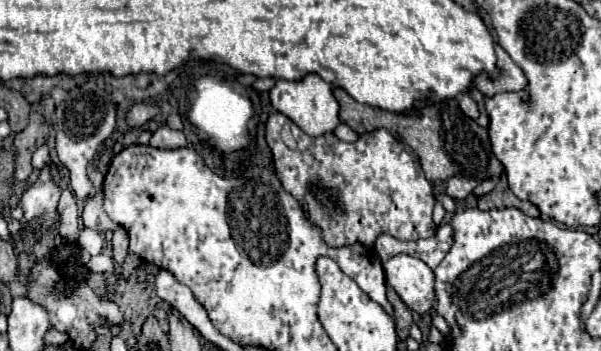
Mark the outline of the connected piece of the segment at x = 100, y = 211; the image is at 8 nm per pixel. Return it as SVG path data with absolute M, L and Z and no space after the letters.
M102 192L94 194L92 198L86 200L84 212L82 212L82 222L86 228L94 228L100 232L108 232L108 230L116 230L118 226L106 216L104 206L102 206Z

